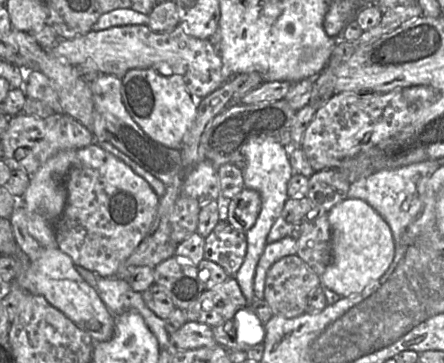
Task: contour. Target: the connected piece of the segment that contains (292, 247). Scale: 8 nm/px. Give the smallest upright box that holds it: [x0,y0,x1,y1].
[253,236,297,299]

